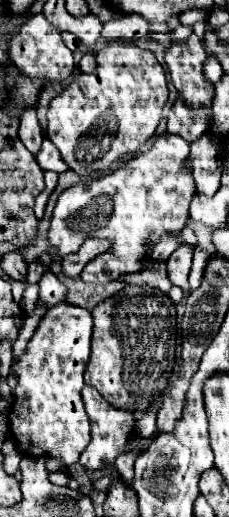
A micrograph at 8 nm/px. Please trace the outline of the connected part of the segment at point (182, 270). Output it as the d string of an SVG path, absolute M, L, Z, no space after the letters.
M181 246L167 260L169 262L167 271L171 284L179 286L183 292L189 292L187 278L189 278L189 270L191 270L191 256L193 256L193 248L191 246Z

